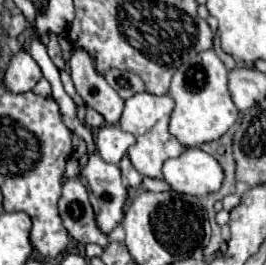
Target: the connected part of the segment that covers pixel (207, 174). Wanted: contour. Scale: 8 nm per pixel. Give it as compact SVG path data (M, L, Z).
M187 148L179 158L171 158L163 164L163 180L179 194L209 196L223 184L221 164L201 148Z

